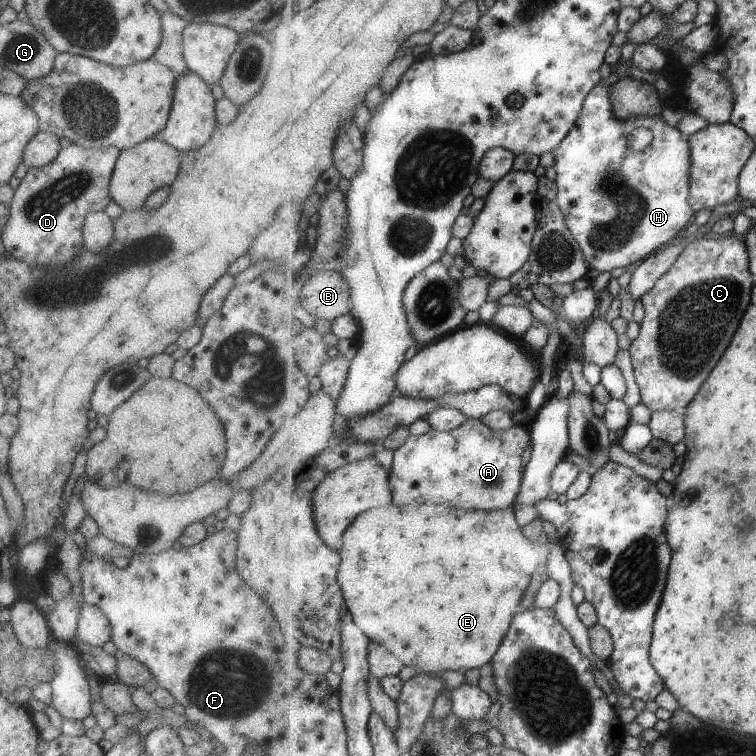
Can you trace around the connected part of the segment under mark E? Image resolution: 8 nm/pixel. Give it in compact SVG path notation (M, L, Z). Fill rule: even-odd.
M392 503L391 505L376 507L362 513L353 522L352 527L345 532L343 544L344 548L341 550L343 564L341 564L341 576L338 576L338 580L341 582L346 606L351 612L355 623L367 634L373 644L387 648L403 661L405 666L431 675L447 670L465 673L469 669L479 668L479 666L483 667L491 662L504 642L505 636L508 635L514 617L520 612L518 607L521 600L524 599L524 595L530 589L535 570L540 566L541 562L540 549L537 548L532 538L520 526L513 507L485 512L485 510L478 509L447 508L445 505L431 506L430 503L421 506L421 508L401 507Z

